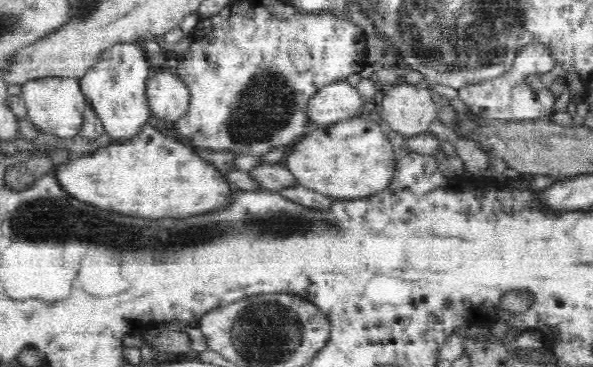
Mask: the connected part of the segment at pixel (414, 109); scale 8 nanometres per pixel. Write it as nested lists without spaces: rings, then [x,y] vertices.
[[[395,85],[384,92],[376,116],[389,130],[405,138],[415,137],[437,119],[439,107],[433,103],[433,93],[424,85]]]

